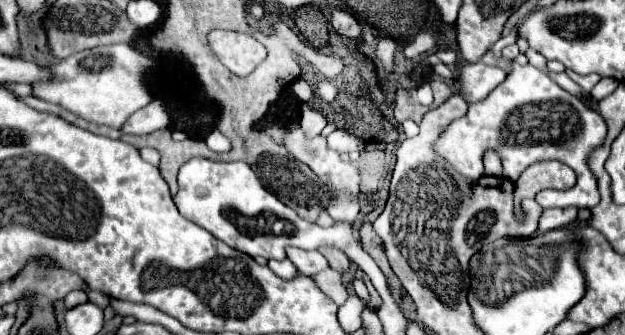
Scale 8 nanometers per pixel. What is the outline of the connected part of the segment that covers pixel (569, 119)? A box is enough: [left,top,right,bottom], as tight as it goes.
[435,65,607,209]

